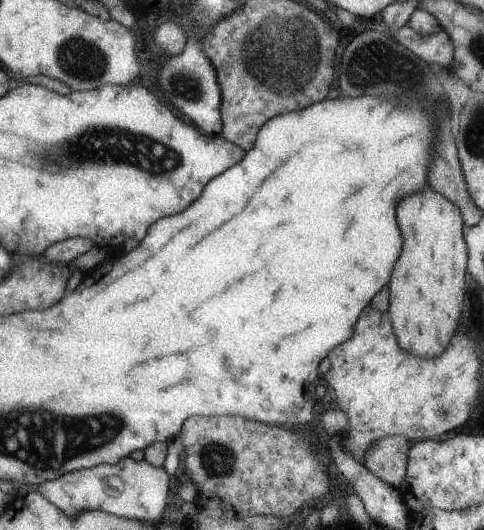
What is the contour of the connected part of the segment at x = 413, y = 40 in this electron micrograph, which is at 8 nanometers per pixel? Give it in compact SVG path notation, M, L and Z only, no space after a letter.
M406 24L390 35L400 46L404 46L406 50L410 50L414 56L428 64L446 66L452 60L453 44L448 34L443 30L424 36L414 32Z

